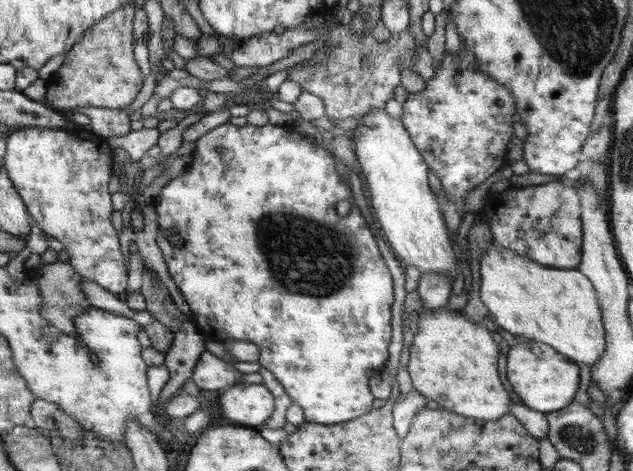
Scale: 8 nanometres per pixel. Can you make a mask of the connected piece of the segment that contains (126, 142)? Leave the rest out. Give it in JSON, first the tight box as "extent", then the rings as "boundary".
{"extent":[106,129,159,161],"boundary":[[[140,129],[128,130],[124,135],[117,135],[114,138],[106,138],[107,143],[112,148],[123,147],[129,153],[132,161],[148,160],[147,151],[154,145],[157,145],[159,130],[156,129]]]}

